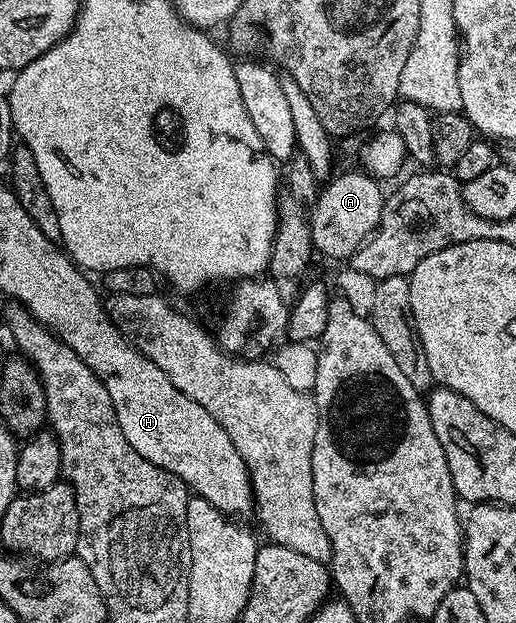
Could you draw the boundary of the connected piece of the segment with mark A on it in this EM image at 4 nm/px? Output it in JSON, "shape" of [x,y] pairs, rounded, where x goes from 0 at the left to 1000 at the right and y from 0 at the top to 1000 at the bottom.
{"shape":[[[707,274],[663,278],[638,289],[618,308],[599,343],[609,398],[632,413],[684,414],[703,390],[733,369],[740,352],[744,308],[731,289]]]}

